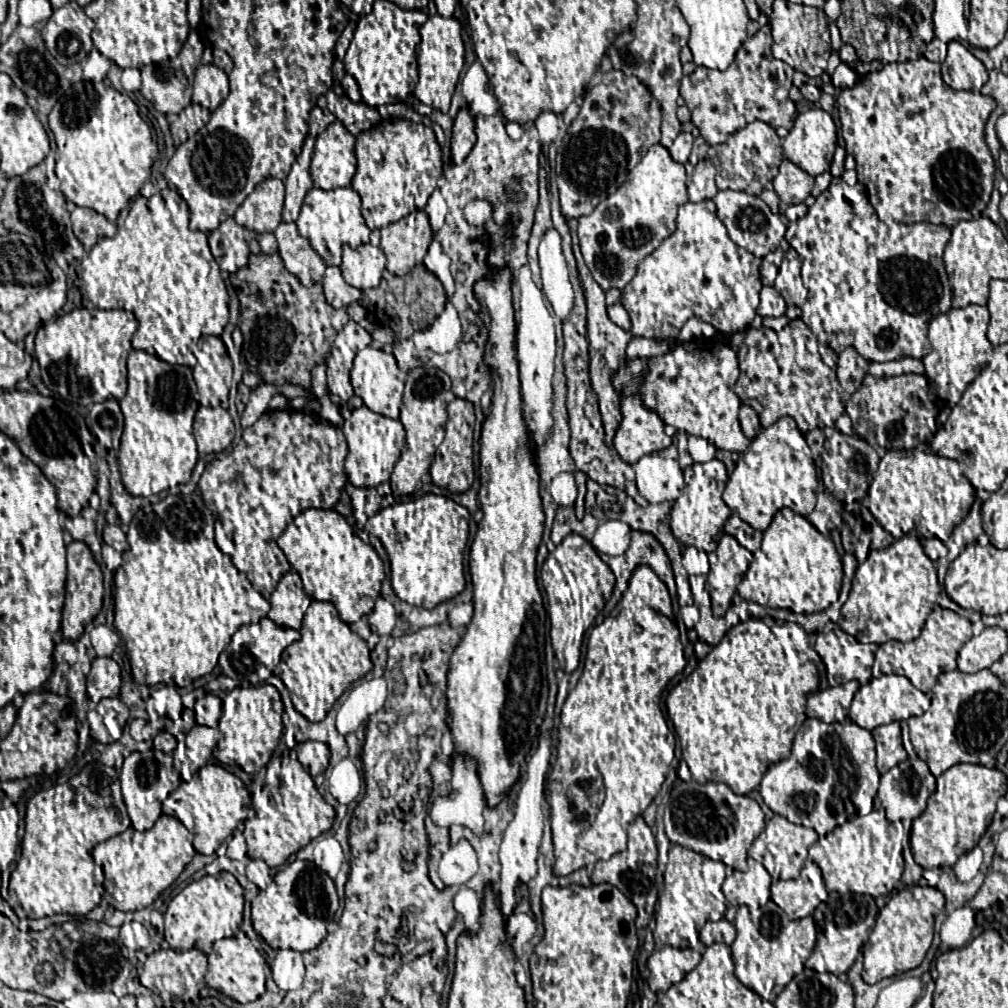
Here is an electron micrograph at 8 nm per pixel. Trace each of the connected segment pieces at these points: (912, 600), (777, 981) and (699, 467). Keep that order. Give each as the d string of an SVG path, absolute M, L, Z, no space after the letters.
M914 531L886 549L870 550L868 556L854 573L850 597L842 605L838 625L862 643L880 645L890 639L916 639L940 595L934 563L924 553Z
M747 905L736 908L734 925L736 925L738 935L736 935L736 941L732 943L732 957L734 957L734 965L736 965L734 973L748 989L754 989L754 993L758 993L762 999L774 1001L778 997L778 993L792 981L792 977L804 969L804 963L816 945L814 919L813 917L804 917L804 919L792 921L786 917L786 913L778 905L766 905L766 911L762 911L762 907L753 909Z
M712 459L708 463L696 463L684 469L684 481L686 487L672 505L670 529L682 545L694 545L696 549L710 553L716 549L720 537L724 535L724 521L732 515L728 505L722 501L722 491L728 481L726 467L718 459Z

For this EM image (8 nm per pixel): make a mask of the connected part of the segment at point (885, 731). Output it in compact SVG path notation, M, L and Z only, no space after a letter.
M894 721L888 725L880 725L872 731L876 741L876 765L880 773L890 771L894 765L906 759L906 751L902 747L900 723Z

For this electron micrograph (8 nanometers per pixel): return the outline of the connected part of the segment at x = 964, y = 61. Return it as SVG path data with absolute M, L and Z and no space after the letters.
M950 41L947 48L947 56L942 63L942 77L946 85L950 85L956 91L980 90L988 81L988 73L962 43Z

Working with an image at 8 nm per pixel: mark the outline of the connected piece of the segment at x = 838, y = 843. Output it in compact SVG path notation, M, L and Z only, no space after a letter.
M883 809L873 810L866 817L856 817L846 821L844 825L838 825L838 829L818 839L818 843L810 849L808 857L812 861L805 861L797 879L804 879L804 883L810 885L814 895L819 892L819 888L826 888L825 883L830 889L838 891L840 881L850 893L880 897L899 887L902 867L903 873L923 873L923 868L914 861L909 834L898 831L893 823L886 819Z

